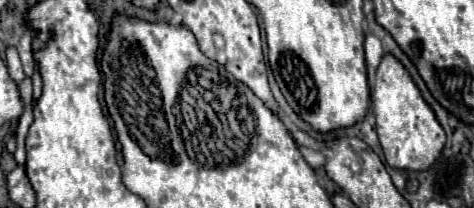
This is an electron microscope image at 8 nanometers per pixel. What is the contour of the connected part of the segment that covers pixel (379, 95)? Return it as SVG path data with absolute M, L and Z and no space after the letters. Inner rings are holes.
M384 56L376 70L376 84L372 88L374 96L374 114L376 114L376 132L386 156L386 162L392 168L400 170L426 170L438 158L444 148L446 136L438 124L434 112L424 102L420 90L412 82L406 68L394 58Z

